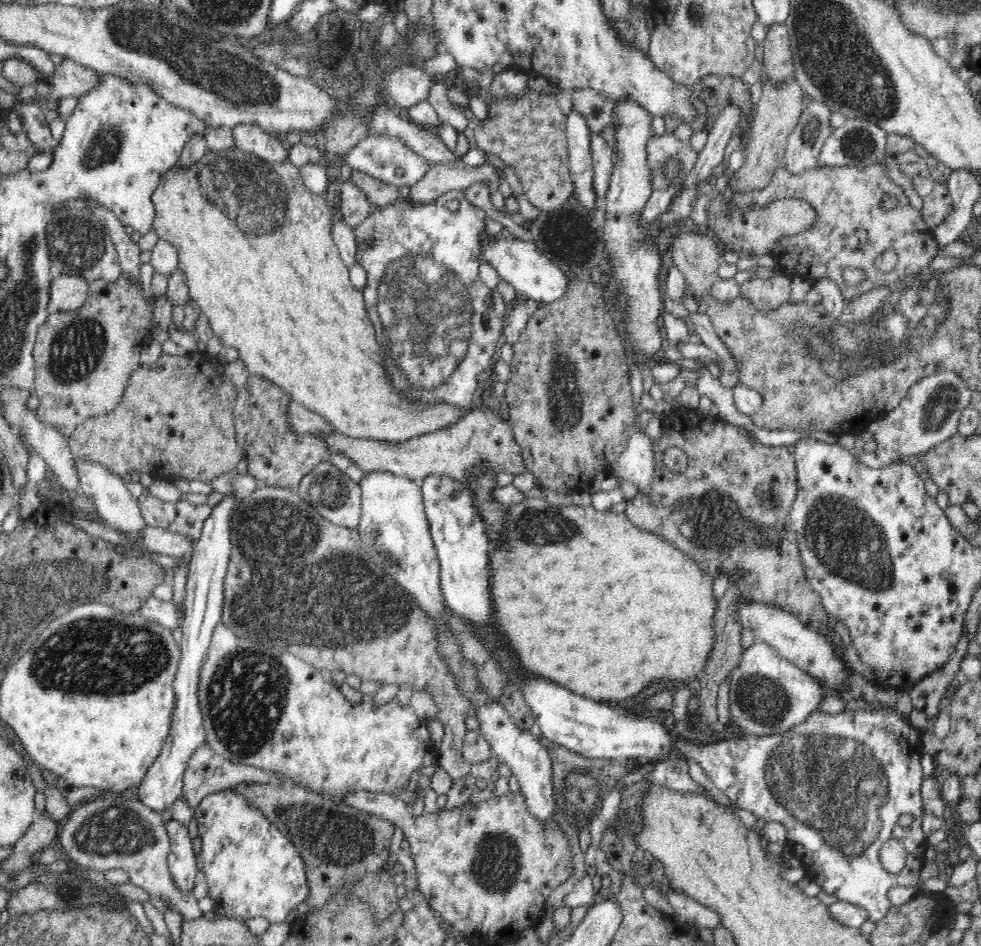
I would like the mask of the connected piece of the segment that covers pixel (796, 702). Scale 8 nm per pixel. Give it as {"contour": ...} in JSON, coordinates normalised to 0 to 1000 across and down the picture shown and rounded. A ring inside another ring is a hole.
{"contour":[[[770,677],[744,711],[743,749],[745,761],[757,776],[785,778],[795,776],[818,765],[828,753],[833,753],[842,734],[830,718],[811,703],[796,696],[790,685]]]}

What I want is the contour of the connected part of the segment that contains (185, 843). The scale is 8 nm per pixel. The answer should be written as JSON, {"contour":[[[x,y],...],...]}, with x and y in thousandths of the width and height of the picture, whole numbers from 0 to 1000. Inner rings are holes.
{"contour":[[[179,867],[171,869],[169,876],[174,891],[171,905],[173,928],[180,943],[194,944],[199,939],[198,928],[203,920],[197,888],[193,885],[192,874],[183,872]]]}

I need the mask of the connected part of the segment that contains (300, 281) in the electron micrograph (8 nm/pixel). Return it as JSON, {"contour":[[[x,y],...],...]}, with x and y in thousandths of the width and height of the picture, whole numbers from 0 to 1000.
{"contour":[[[236,155],[228,161],[210,161],[194,178],[181,178],[180,173],[177,173],[171,180],[171,184],[167,184],[167,192],[159,198],[154,210],[158,220],[157,243],[161,246],[162,253],[175,257],[181,265],[181,283],[190,292],[188,298],[193,303],[194,315],[202,320],[207,332],[212,335],[215,351],[219,352],[229,368],[236,367],[244,371],[244,379],[252,388],[255,397],[265,397],[282,406],[287,413],[298,420],[298,424],[304,424],[312,432],[326,439],[343,457],[362,464],[412,468],[424,464],[424,461],[436,460],[436,457],[461,451],[461,448],[472,443],[476,433],[466,431],[465,428],[448,424],[444,424],[444,427],[426,427],[408,414],[404,414],[404,410],[396,401],[396,391],[391,384],[391,368],[383,357],[379,337],[375,335],[369,307],[359,301],[355,293],[356,283],[347,272],[347,265],[338,252],[338,234],[343,224],[332,217],[329,206],[318,204],[310,197],[305,178],[297,170],[277,173],[243,155]]]}

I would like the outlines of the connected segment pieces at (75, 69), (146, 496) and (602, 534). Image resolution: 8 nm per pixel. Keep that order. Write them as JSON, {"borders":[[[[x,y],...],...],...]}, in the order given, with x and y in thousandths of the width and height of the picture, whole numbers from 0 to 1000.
{"borders":[[[[67,63],[56,72],[50,88],[57,101],[78,104],[101,88],[101,79],[97,74]]],[[[140,518],[139,527],[151,557],[181,560],[181,554],[186,554],[183,548],[179,551],[179,543],[186,543],[186,539],[180,541],[179,537],[182,537],[186,531],[168,531],[157,525],[155,521],[144,518]]],[[[552,525],[535,526],[530,533],[518,535],[518,550],[513,566],[499,577],[499,601],[506,603],[506,626],[501,626],[504,628],[502,632],[506,632],[506,638],[510,638],[514,664],[522,668],[522,677],[526,677],[526,681],[530,681],[530,689],[534,689],[534,702],[542,702],[542,706],[546,706],[550,715],[563,715],[563,719],[571,719],[571,723],[579,723],[579,727],[583,727],[583,732],[591,732],[591,736],[631,744],[643,743],[640,740],[647,741],[648,734],[665,721],[703,721],[709,715],[716,715],[722,691],[729,681],[728,649],[732,635],[728,632],[726,623],[728,611],[703,586],[698,586],[687,574],[681,575],[677,567],[644,554],[637,541],[610,540],[603,534],[568,536]]]]}

